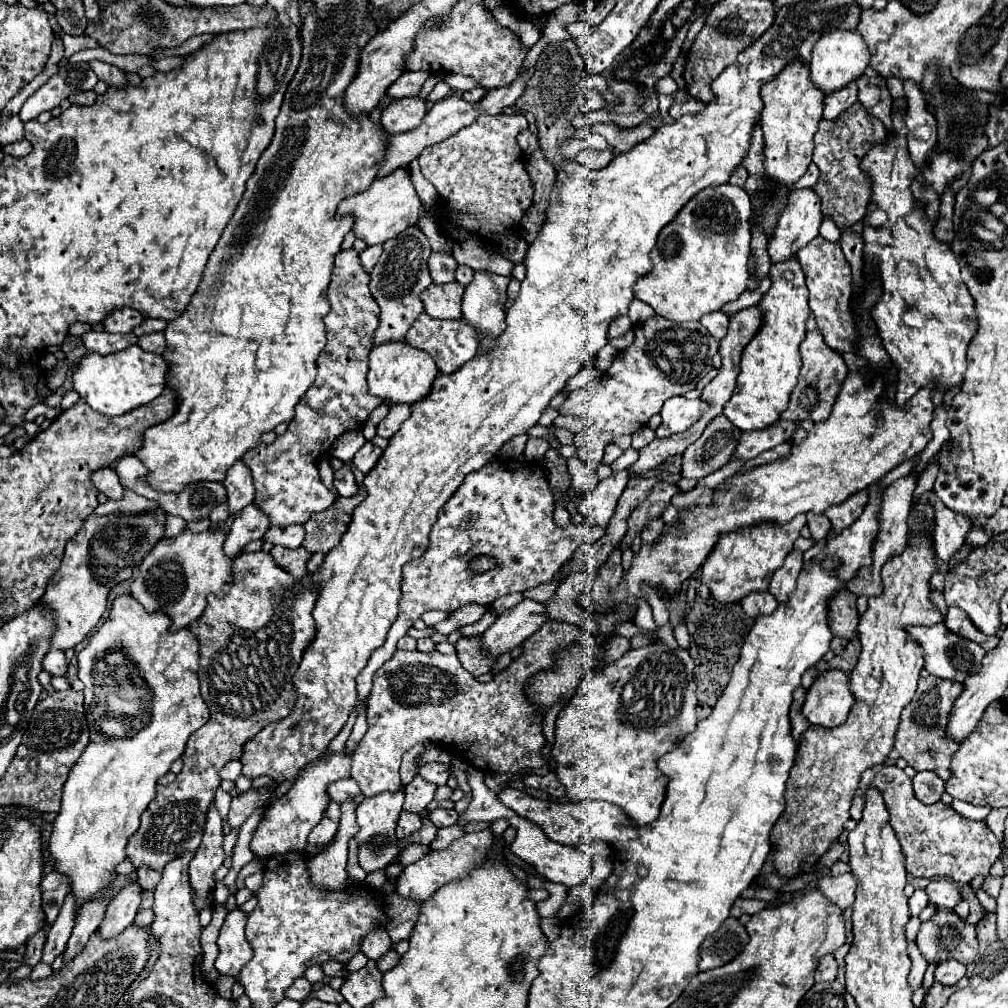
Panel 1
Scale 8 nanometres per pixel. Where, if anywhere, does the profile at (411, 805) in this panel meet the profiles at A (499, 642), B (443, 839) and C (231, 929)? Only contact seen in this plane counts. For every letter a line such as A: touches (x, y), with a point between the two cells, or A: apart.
A: apart
B: apart
C: apart

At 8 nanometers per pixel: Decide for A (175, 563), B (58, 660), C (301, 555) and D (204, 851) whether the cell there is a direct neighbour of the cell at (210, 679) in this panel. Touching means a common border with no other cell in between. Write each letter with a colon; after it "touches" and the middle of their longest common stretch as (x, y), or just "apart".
A: touches (216, 594)
B: apart
C: touches (285, 570)
D: touches (203, 828)

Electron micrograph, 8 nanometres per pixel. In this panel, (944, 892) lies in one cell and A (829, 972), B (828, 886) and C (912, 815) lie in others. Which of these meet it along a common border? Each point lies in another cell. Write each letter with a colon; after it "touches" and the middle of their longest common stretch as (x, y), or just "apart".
A: apart
B: apart
C: touches (947, 879)

